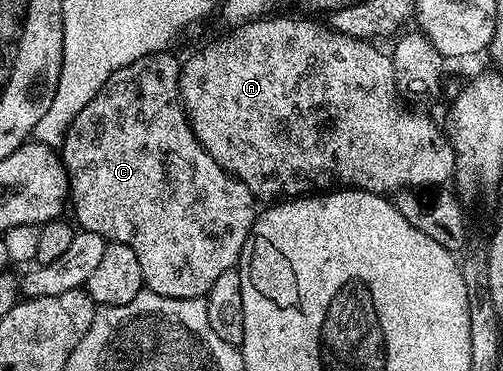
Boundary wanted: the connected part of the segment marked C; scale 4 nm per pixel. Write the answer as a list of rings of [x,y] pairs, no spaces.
[[[159,51],[153,55],[142,57],[114,73],[110,81],[74,117],[70,129],[66,133],[66,141],[62,148],[62,158],[64,168],[68,174],[68,190],[70,192],[70,215],[75,226],[80,231],[93,231],[103,235],[108,241],[130,245],[134,249],[134,257],[138,257],[138,265],[142,265],[142,277],[147,290],[158,293],[162,297],[174,297],[175,299],[199,299],[207,296],[210,285],[222,277],[222,273],[233,270],[239,264],[241,255],[244,254],[244,246],[248,240],[248,235],[252,232],[252,225],[256,221],[258,214],[258,200],[255,195],[246,189],[242,181],[238,181],[198,141],[198,137],[192,132],[192,126],[188,124],[188,112],[184,110],[184,103],[180,99],[180,69],[182,63],[175,59],[168,51]]]

